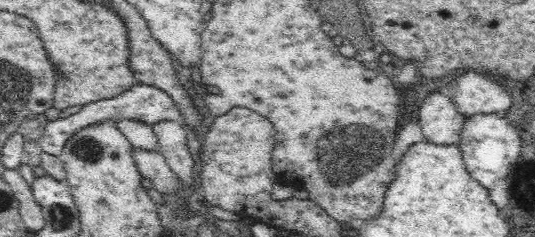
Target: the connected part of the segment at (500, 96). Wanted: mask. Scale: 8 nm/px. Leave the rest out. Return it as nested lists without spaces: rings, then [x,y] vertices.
[[[477,71],[457,75],[446,91],[465,117],[477,112],[499,112],[511,106],[507,87]]]

